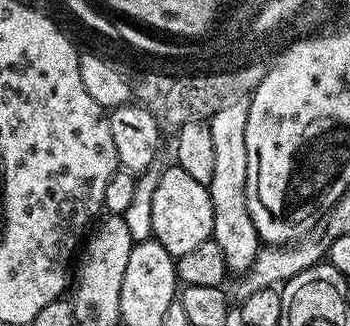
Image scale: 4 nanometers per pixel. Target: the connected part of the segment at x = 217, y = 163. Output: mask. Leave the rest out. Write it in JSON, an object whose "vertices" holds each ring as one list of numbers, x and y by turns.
{"vertices":[[226,101,210,121,214,136,214,180,207,186,214,208,214,228,211,241,222,248,226,264,233,275,243,276,254,264,262,243,250,220,250,208,246,208,246,120,248,102]]}

